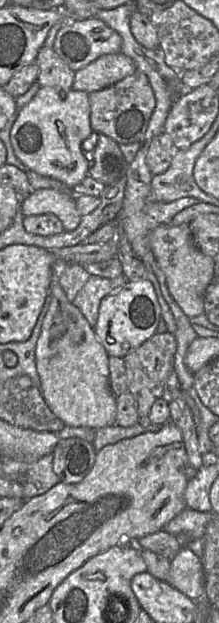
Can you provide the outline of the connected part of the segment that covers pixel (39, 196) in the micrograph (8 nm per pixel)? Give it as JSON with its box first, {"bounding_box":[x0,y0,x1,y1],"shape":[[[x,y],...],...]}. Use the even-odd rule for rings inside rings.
{"bounding_box":[21,189,81,231],"shape":[[[53,189],[33,190],[21,201],[24,216],[54,214],[61,221],[65,231],[75,230],[81,222],[76,196],[60,193]]]}

